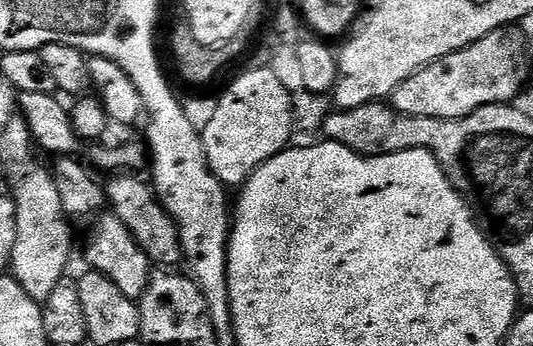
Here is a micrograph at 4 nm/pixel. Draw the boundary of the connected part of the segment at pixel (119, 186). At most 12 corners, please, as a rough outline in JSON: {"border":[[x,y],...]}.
{"border":[[115,174],[110,211],[148,260],[183,259],[179,232],[150,183]]}

